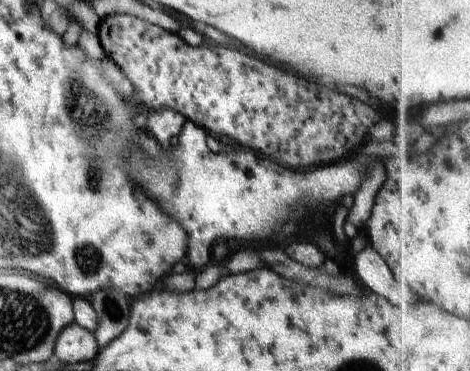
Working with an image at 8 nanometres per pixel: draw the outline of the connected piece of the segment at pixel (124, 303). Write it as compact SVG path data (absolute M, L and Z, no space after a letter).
M115 288L91 292L88 299L98 316L99 328L95 329L94 336L101 351L125 332L130 319L131 299Z

